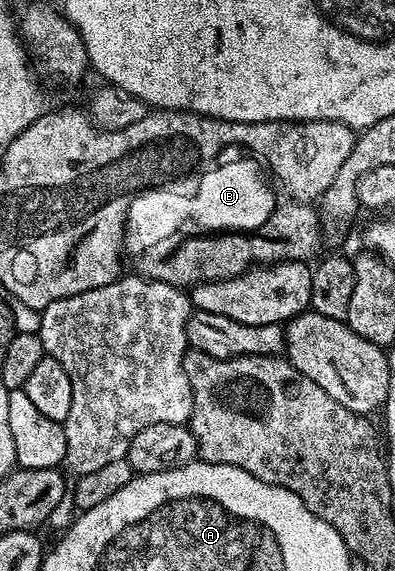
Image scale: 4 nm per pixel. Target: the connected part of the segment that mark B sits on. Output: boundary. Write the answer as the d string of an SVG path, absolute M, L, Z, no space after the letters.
M243 157L236 163L214 165L207 168L200 179L187 185L187 180L179 180L176 184L160 185L156 188L146 189L135 194L130 200L129 209L126 212L125 239L123 248L127 254L132 252L132 219L142 219L138 225L140 237L150 237L156 231L156 241L165 244L168 239L174 237L197 236L203 232L254 232L259 229L271 217L271 213L278 206L271 187L266 183L261 164L252 157Z

